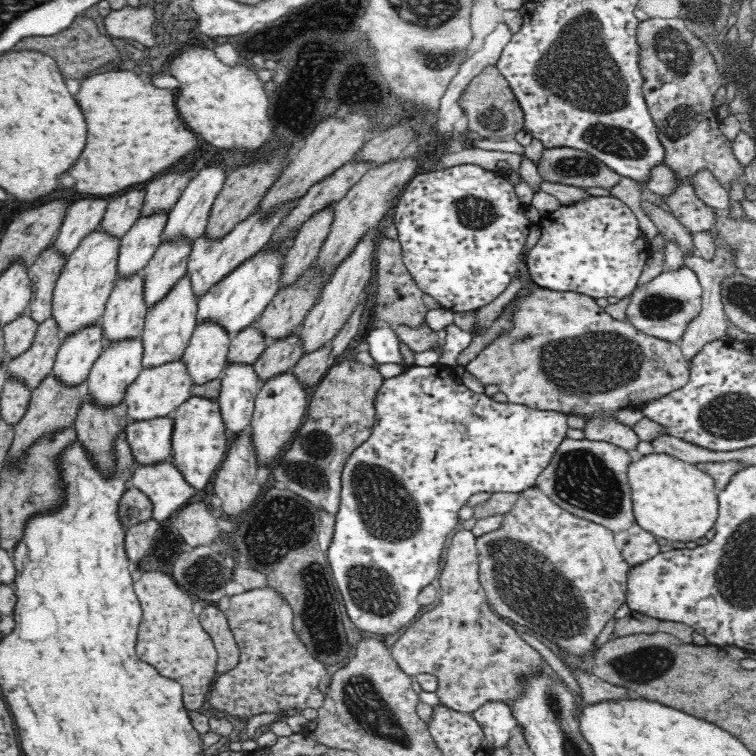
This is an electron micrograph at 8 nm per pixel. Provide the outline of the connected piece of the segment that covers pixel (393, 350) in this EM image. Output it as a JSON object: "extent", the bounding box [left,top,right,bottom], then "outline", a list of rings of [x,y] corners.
{"extent":[367,325,402,366],"outline":[[[380,325],[370,331],[367,341],[370,356],[378,366],[392,362],[402,365],[400,339],[398,339],[396,333],[389,326]]]}

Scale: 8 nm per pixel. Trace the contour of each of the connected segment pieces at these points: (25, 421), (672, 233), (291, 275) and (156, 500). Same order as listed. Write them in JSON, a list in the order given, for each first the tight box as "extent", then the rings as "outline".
[{"extent":[7,372,88,456],"outline":[[[48,372],[44,380],[31,389],[31,398],[28,409],[25,411],[24,417],[17,422],[14,430],[14,437],[11,448],[7,452],[9,456],[20,456],[26,448],[30,448],[34,441],[39,440],[45,435],[52,435],[57,431],[67,427],[72,427],[81,403],[88,397],[87,380],[82,380],[80,384],[66,384],[62,382],[57,374]]]},{"extent":[641,200,694,250],"outline":[[[641,200],[642,208],[648,218],[654,223],[656,228],[670,240],[675,240],[681,248],[686,250],[694,250],[694,243],[692,242],[692,235],[688,233],[688,229],[680,224],[673,215],[665,212],[658,205],[652,202]]]},{"extent":[280,205,334,286],"outline":[[[334,205],[312,214],[297,230],[293,245],[284,257],[280,286],[296,282],[296,278],[302,272],[306,272],[308,266],[317,260],[334,220]]]},{"extent":[129,457,197,523],"outline":[[[171,457],[165,462],[137,465],[129,485],[141,490],[153,504],[153,518],[165,523],[172,512],[182,509],[197,490],[176,469]]]}]

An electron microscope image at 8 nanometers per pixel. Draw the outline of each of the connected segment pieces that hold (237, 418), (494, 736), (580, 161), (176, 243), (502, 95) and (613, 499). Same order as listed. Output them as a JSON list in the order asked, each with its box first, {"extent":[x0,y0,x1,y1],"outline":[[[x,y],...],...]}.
[{"extent":[217,362,263,436],"outline":[[[227,362],[222,372],[220,397],[217,400],[218,404],[220,404],[224,425],[228,432],[232,432],[232,435],[237,436],[240,432],[250,427],[255,401],[262,386],[263,381],[257,377],[253,364]]]},{"extent":[473,702,519,749],"outline":[[[503,702],[486,703],[473,712],[473,717],[480,723],[486,740],[496,749],[506,746],[510,732],[519,726],[511,705]]]},{"extent":[536,147,620,189],"outline":[[[570,147],[545,148],[536,166],[543,180],[568,186],[606,189],[614,186],[620,178],[617,172],[586,151]]]},{"extent":[142,236,194,307],"outline":[[[178,236],[178,239],[164,239],[156,249],[148,264],[144,266],[142,273],[144,277],[144,298],[148,307],[156,304],[168,290],[172,288],[187,272],[187,262],[193,247],[194,240],[189,240],[185,236]]]},{"extent":[460,66,524,139],"outline":[[[494,66],[484,68],[481,74],[474,77],[461,94],[460,106],[468,117],[468,130],[478,132],[480,138],[505,139],[520,132],[524,126],[524,113],[520,108],[509,83]]]},{"extent":[535,437,660,567],"outline":[[[567,437],[551,459],[550,465],[543,474],[540,474],[535,485],[540,487],[542,492],[548,495],[548,498],[577,517],[609,528],[613,533],[616,547],[631,567],[646,562],[649,558],[654,558],[660,553],[660,546],[656,542],[656,538],[638,525],[632,512],[631,488],[627,474],[633,459],[626,450],[605,441],[572,440]]]}]

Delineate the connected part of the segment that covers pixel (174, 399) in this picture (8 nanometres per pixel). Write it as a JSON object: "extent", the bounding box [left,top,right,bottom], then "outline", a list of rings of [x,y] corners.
{"extent":[124,358,192,421],"outline":[[[176,358],[176,360],[160,366],[142,368],[138,378],[128,386],[125,392],[124,400],[127,406],[127,417],[131,421],[148,421],[152,418],[174,414],[182,403],[191,398],[192,384],[192,377],[183,358]]]}

